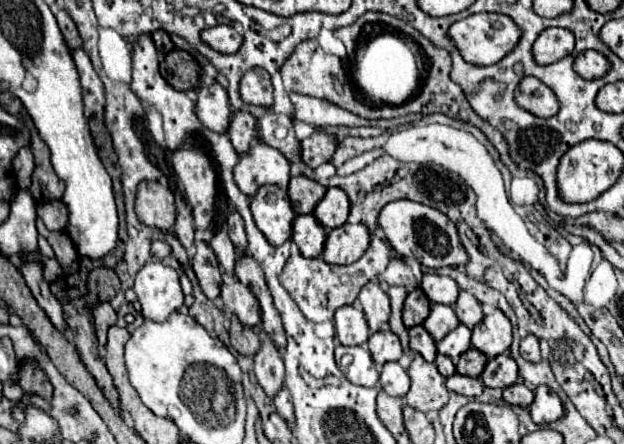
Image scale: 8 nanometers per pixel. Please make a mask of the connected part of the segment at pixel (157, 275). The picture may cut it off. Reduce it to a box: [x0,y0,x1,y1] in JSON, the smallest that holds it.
[135,259,183,321]

